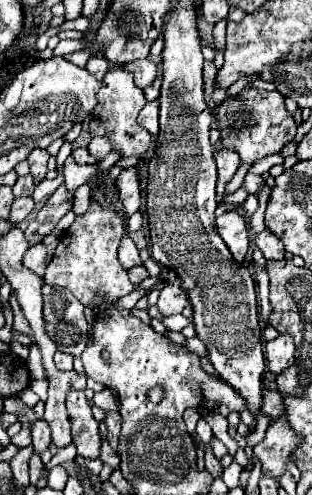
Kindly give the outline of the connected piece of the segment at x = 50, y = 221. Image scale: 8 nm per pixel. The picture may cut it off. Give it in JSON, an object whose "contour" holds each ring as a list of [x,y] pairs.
{"contour":[[[62,184],[54,191],[54,195],[48,197],[48,201],[38,211],[36,219],[28,225],[24,235],[30,241],[30,245],[40,243],[70,209],[72,209],[72,193]]]}

